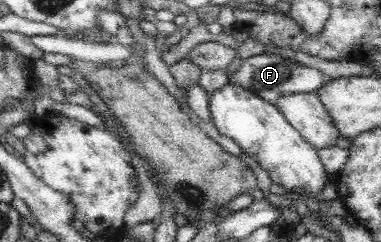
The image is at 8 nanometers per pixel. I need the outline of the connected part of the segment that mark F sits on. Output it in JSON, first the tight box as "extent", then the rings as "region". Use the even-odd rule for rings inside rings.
{"extent":[228,54,323,107],"region":[[[259,54],[246,61],[238,67],[238,71],[228,79],[231,87],[243,87],[245,90],[255,92],[263,97],[267,103],[277,107],[281,95],[296,95],[298,93],[311,93],[318,91],[323,85],[323,73],[310,67],[304,67],[296,60],[285,59],[280,54]]]}

